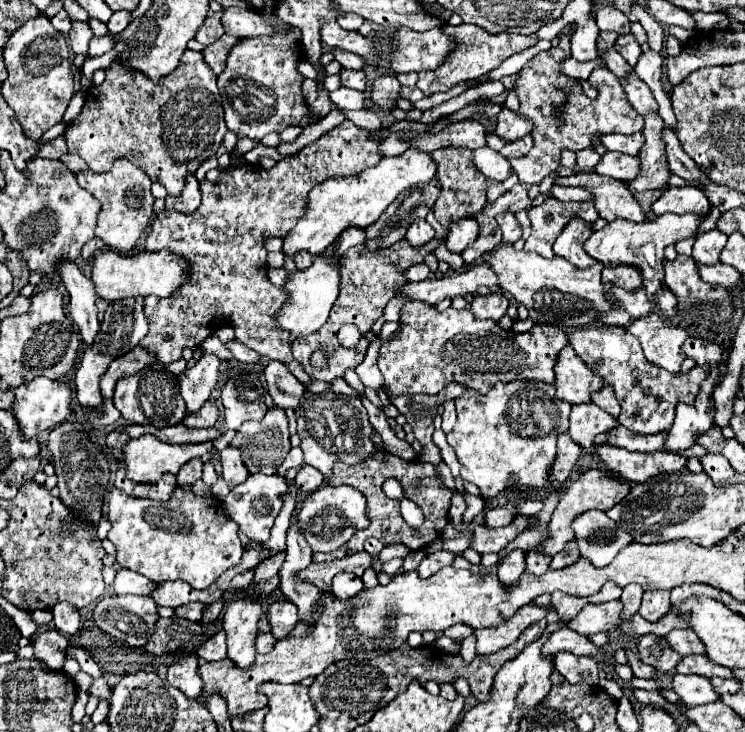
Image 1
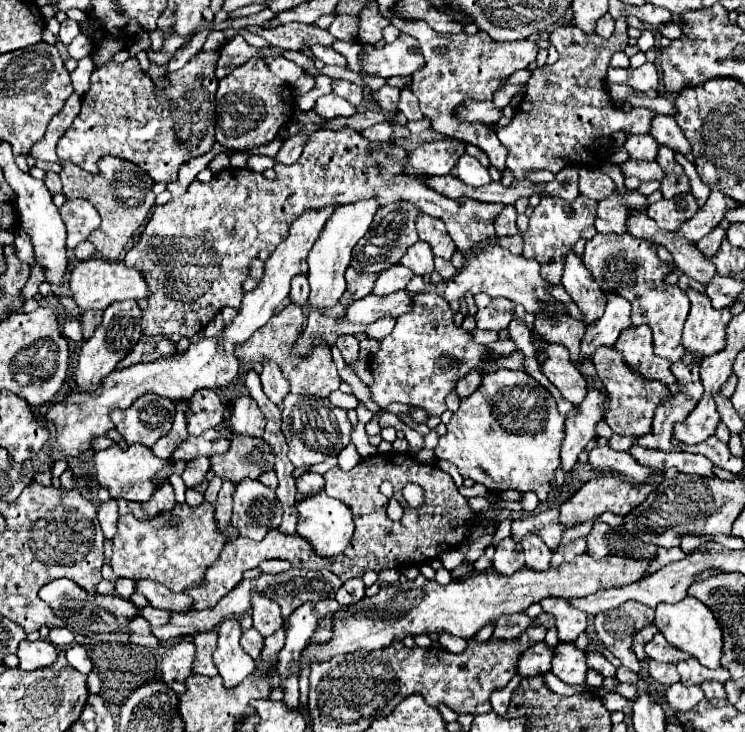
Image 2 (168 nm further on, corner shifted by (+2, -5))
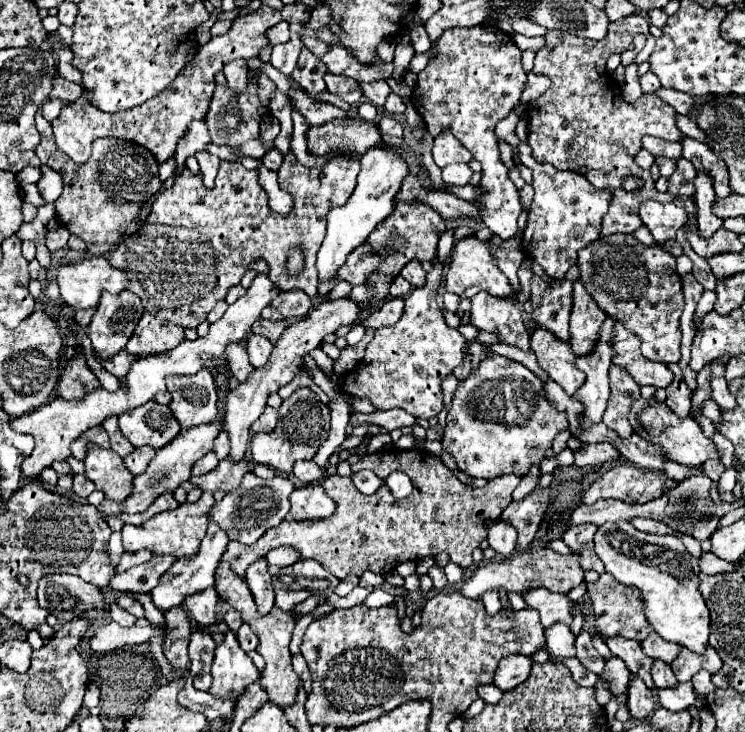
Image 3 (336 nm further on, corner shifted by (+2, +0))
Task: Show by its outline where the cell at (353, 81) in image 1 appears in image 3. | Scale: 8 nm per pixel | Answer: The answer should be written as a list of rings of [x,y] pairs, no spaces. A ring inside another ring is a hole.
[[[327,73],[327,75],[325,75],[325,83],[327,83],[327,89],[329,89],[333,95],[341,97],[343,101],[347,101],[347,103],[351,103],[351,105],[357,105],[357,103],[361,103],[361,101],[365,99],[359,83],[355,83],[355,81],[349,79],[349,77],[341,77],[341,75],[331,75],[331,73]]]

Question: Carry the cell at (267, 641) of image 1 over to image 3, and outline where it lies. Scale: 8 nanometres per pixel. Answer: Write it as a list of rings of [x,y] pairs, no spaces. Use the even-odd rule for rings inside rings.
[[[243,623],[243,625],[239,627],[237,639],[239,639],[239,645],[241,645],[243,651],[253,651],[253,649],[257,649],[257,645],[259,645],[257,635],[251,631],[251,627],[249,627],[247,623]]]

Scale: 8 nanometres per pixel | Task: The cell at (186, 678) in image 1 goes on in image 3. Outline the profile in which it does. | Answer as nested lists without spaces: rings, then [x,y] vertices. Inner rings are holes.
[[[173,607],[165,613],[165,643],[163,643],[163,653],[167,661],[171,663],[173,669],[189,669],[191,661],[187,655],[187,645],[189,645],[189,635],[191,635],[191,623],[181,607]]]

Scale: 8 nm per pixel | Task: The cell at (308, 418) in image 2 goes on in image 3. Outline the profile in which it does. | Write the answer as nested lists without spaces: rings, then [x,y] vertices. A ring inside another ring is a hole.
[[[303,387],[293,391],[289,399],[285,399],[279,407],[279,421],[277,427],[271,433],[257,433],[251,441],[251,453],[253,461],[269,465],[273,469],[289,473],[299,459],[311,459],[319,445],[329,437],[331,429],[331,409],[327,403],[321,403],[315,395],[311,395],[311,389]]]

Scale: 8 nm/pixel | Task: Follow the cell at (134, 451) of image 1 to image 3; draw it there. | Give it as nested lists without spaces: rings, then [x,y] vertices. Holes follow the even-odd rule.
[[[89,443],[85,475],[105,493],[107,499],[125,501],[133,493],[133,473],[125,467],[123,457],[119,457],[113,449]]]

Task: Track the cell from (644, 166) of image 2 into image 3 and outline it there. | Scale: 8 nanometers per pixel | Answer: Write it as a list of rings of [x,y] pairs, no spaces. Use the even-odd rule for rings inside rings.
[[[655,157],[655,163],[659,167],[661,177],[671,177],[671,173],[675,171],[675,159],[665,159],[665,157]]]

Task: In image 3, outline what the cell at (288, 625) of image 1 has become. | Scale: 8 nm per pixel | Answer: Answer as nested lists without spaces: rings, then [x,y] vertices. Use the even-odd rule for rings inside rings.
[[[261,559],[261,561],[255,561],[249,569],[247,569],[247,575],[245,575],[247,583],[249,583],[249,589],[255,597],[255,603],[257,603],[257,609],[261,615],[267,615],[273,607],[275,607],[275,597],[273,597],[273,585],[271,585],[271,575],[267,571],[267,561]]]

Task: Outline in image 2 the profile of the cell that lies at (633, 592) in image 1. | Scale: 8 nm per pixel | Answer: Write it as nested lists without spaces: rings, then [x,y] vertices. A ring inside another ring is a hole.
[[[625,602],[615,610],[595,614],[595,632],[599,640],[605,644],[605,648],[609,648],[611,654],[619,658],[623,666],[627,666],[633,672],[639,672],[641,664],[637,662],[631,650],[633,635],[645,626],[653,624],[653,620],[653,608],[639,602]]]

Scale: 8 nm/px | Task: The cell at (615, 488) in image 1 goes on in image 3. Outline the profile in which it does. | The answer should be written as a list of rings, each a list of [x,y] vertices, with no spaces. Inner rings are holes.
[[[617,465],[603,473],[583,493],[583,503],[591,505],[597,499],[619,499],[629,505],[641,505],[663,495],[665,489],[675,487],[677,481],[663,471],[645,471],[635,465]]]

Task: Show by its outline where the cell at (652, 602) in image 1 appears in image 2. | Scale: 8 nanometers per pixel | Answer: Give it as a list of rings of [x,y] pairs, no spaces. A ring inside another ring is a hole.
[[[647,626],[647,628],[643,628],[643,630],[633,638],[633,652],[635,652],[635,656],[637,656],[639,662],[647,660],[647,654],[643,652],[643,648],[645,648],[645,644],[647,644],[655,634],[657,634],[657,628],[655,628],[655,626]]]

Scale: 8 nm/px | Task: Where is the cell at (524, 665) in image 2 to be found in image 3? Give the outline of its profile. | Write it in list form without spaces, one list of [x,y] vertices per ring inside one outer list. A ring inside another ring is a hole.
[[[509,655],[501,659],[501,665],[497,667],[497,679],[493,683],[503,691],[509,691],[529,677],[531,665],[533,665],[531,655]]]

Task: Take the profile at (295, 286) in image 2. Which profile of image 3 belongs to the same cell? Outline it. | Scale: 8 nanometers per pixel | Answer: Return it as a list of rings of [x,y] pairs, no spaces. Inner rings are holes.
[[[291,289],[291,291],[279,293],[271,301],[271,305],[277,307],[283,317],[301,317],[301,315],[307,315],[313,307],[311,297],[301,289]]]

